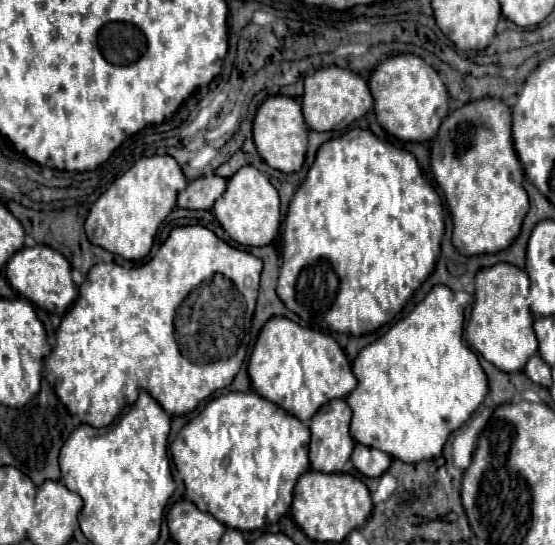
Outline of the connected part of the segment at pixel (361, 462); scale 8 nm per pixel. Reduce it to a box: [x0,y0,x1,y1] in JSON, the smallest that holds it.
[352,444,392,478]

